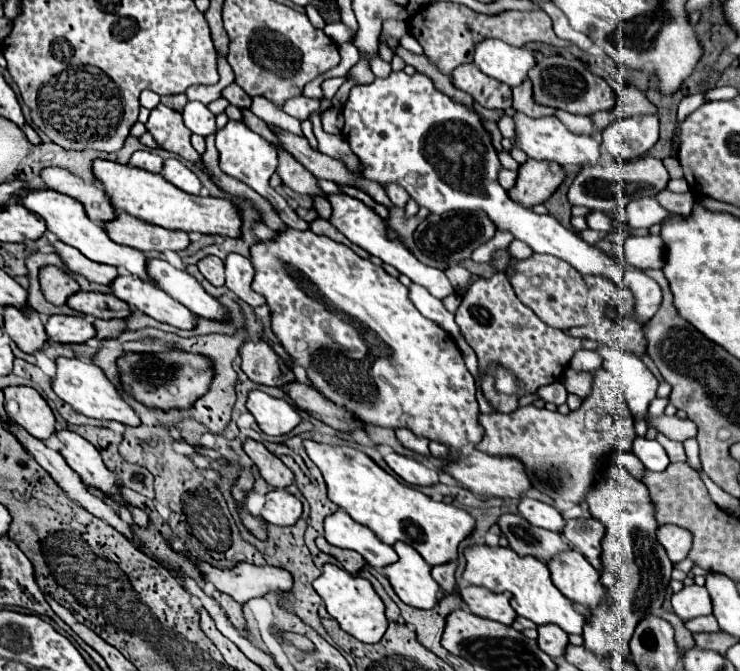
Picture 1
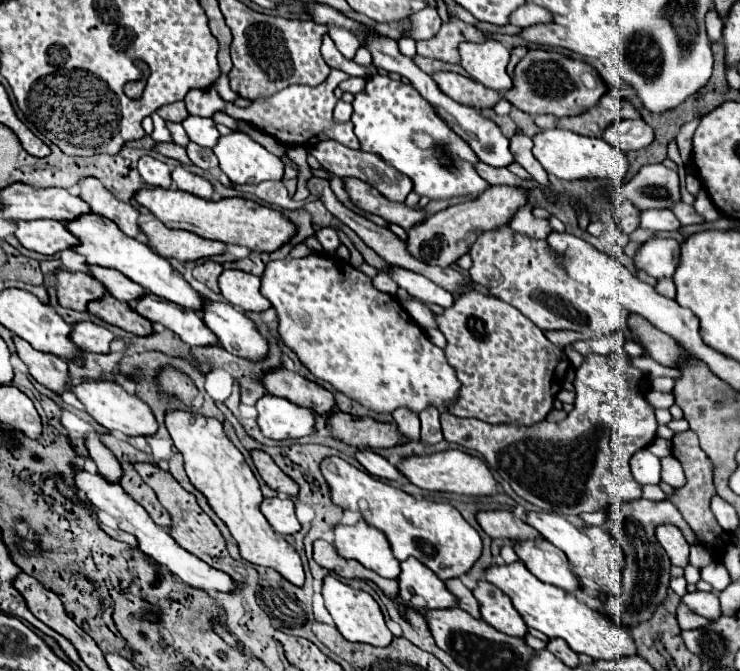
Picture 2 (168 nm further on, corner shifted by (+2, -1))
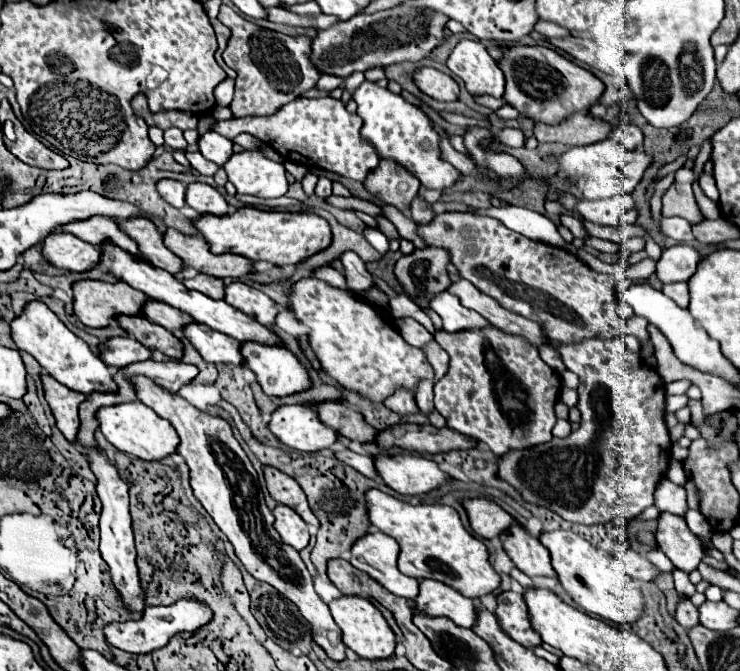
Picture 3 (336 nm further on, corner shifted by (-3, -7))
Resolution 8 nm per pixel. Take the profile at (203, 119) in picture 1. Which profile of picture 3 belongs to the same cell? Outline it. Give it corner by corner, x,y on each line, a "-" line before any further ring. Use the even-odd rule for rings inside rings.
206,132
200,140
198,140
200,152
206,160
224,166
228,162
228,158
232,156
232,142
224,136
220,136
218,132

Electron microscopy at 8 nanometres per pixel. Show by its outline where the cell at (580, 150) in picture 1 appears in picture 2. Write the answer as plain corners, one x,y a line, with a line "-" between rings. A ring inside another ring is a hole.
541,130
533,136
533,156
541,162
541,166
563,180
579,180
579,178
609,178
613,182
623,182
627,174
627,158
603,138
581,136
571,130

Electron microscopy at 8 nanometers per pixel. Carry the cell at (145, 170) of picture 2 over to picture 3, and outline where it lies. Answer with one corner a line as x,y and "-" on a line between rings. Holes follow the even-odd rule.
160,180
158,182
158,192
174,208
186,206
186,198
184,198
186,186
182,182
176,182
176,180

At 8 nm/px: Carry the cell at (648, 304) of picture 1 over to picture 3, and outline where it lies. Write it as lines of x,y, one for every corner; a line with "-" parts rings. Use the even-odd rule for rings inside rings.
682,282
682,284
666,284
662,292
668,298
672,298
678,306
688,308
688,284
686,282

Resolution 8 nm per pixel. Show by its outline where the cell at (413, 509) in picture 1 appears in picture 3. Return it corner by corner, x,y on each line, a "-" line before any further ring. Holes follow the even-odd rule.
380,490
366,492
370,522
400,544
398,570
416,580
432,578
456,588
466,598
480,598
500,586
500,574
488,562
486,546
460,522
454,508
444,504
404,504

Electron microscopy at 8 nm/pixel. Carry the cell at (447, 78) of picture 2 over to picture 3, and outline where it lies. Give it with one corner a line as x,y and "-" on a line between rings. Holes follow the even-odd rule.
416,68
410,74
412,82
430,98
440,100
440,102
454,102
458,100
458,84
444,72
436,70
436,68

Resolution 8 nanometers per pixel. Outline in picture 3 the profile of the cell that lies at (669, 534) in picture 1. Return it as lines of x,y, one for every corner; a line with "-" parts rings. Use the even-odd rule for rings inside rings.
668,512
660,514
658,518
656,540
658,540
658,548
672,560
676,568
684,572
696,570
706,554
718,560
724,560
724,556
716,552
710,540
708,544
704,544
704,540
700,540
698,536
690,532
684,518
668,514

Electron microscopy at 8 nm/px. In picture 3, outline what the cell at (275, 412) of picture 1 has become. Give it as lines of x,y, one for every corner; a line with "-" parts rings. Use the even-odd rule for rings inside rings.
280,406
270,420
272,434
286,446
300,452
318,452
338,440
338,432
328,428
314,408

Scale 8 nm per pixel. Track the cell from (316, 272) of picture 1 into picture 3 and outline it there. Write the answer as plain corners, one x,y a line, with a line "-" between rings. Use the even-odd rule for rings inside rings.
306,278
294,286
290,302
294,316
310,328
310,346
322,368
344,388
374,402
384,402
396,388
416,390
418,380
434,376
420,348
408,346
390,320
382,320
376,308
356,300
348,292
332,288
318,278

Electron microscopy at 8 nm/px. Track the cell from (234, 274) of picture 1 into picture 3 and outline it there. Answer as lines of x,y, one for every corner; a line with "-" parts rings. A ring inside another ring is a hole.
232,282
226,286
226,298
224,298
230,306
246,312
248,316
254,316
260,324
266,326
274,326
274,318
280,312
278,304
274,300
270,300
264,292
260,292
258,288
244,284
244,282

